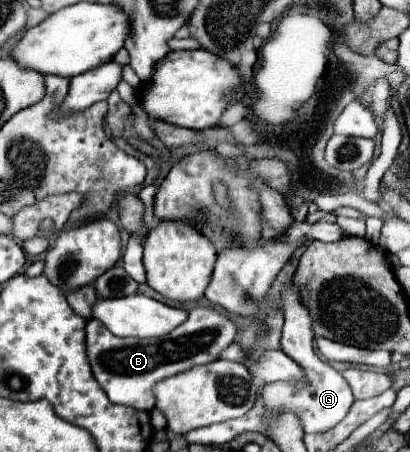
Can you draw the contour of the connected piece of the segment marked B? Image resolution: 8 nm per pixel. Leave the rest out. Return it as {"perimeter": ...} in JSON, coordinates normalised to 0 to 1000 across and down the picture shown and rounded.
{"perimeter":[[[473,681],[449,717],[395,748],[288,748],[268,739],[239,708],[215,708],[210,721],[210,788],[229,836],[278,894],[307,894],[332,907],[371,907],[371,858],[395,836],[449,823],[478,805],[522,801],[537,779],[576,748],[576,721],[522,681]]]}

